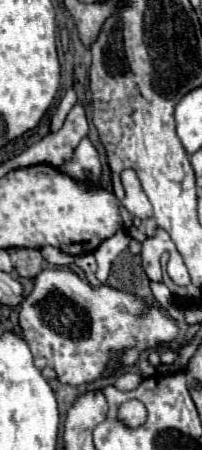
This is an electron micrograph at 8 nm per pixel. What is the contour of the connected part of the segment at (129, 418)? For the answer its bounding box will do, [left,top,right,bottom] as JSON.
[120,400,146,426]

